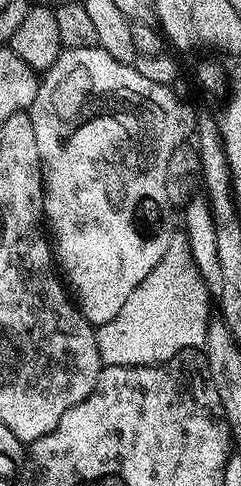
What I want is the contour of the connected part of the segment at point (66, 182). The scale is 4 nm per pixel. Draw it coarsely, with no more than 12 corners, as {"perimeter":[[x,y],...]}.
{"perimeter":[[65,47],[34,122],[44,219],[80,313],[110,322],[178,220],[120,172],[120,65]]}

